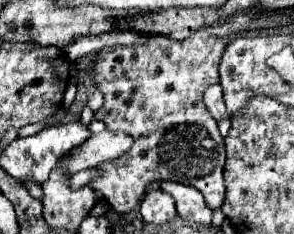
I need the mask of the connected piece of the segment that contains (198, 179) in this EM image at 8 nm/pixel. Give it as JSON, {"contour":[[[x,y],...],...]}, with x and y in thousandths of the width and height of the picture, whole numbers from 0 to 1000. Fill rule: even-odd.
{"contour":[[[680,132],[680,141],[660,141],[660,158],[639,158],[626,175],[592,175],[592,167],[565,167],[565,158],[503,158],[490,184],[456,184],[456,192],[395,192],[395,201],[367,201],[367,209],[347,209],[327,226],[327,252],[320,252],[320,338],[333,355],[333,380],[354,397],[354,449],[340,474],[327,474],[327,509],[354,517],[361,543],[374,560],[422,560],[429,577],[442,577],[456,594],[456,620],[429,645],[429,662],[401,671],[401,688],[361,688],[361,705],[327,705],[327,722],[340,731],[333,756],[320,756],[299,791],[327,816],[340,816],[354,833],[354,850],[381,876],[381,902],[395,910],[435,910],[449,902],[476,859],[483,842],[503,825],[503,808],[524,791],[524,782],[544,782],[544,774],[599,774],[599,782],[619,782],[619,791],[646,791],[646,799],[667,799],[687,833],[694,833],[694,859],[701,876],[728,902],[728,893],[748,893],[755,885],[755,859],[762,859],[762,765],[755,765],[755,722],[762,722],[762,688],[769,688],[769,654],[762,654],[762,594],[748,585],[748,560],[741,560],[741,534],[728,517],[728,500],[714,491],[714,474],[701,466],[694,432],[687,432],[687,406],[694,389],[714,372],[714,363],[735,363],[741,355],[741,261],[755,252],[755,231],[769,209],[769,175],[728,141],[701,141],[701,132]]]}

